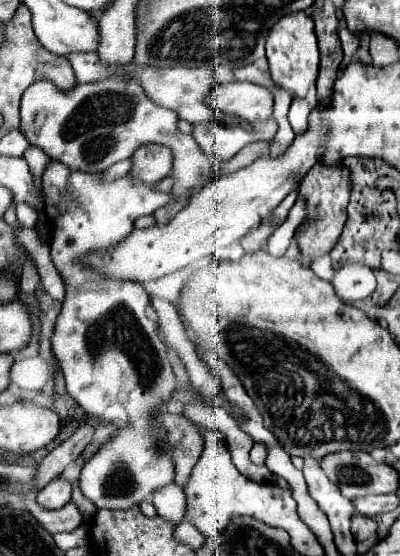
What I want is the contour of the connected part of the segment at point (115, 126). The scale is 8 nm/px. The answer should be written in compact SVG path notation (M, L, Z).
M114 76L114 78L106 78L102 82L76 84L68 92L54 88L52 82L34 82L22 96L20 116L22 116L22 126L20 126L22 134L26 136L26 140L32 146L42 148L50 158L70 166L72 170L80 170L80 172L104 172L104 170L108 170L108 166L130 158L134 154L134 150L138 150L138 146L144 146L146 142L170 146L174 152L174 158L176 158L172 176L178 180L172 190L174 202L178 202L178 200L186 202L188 190L200 182L206 182L208 172L212 168L210 158L206 158L202 154L202 150L198 148L194 138L178 132L178 128L176 128L178 114L158 106L156 102L150 102L150 98L146 98L146 92L142 90L142 86L138 86L138 82L134 82L134 78Z

